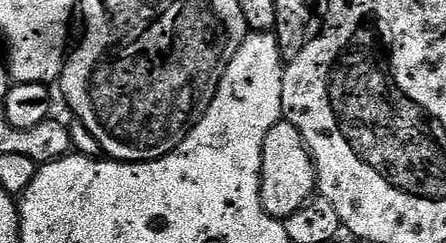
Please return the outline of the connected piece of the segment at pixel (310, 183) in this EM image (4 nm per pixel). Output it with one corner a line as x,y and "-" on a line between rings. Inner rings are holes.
282,118
272,130
268,130
268,138
264,138
262,151
262,205
269,216
285,221
287,216
296,214
300,206
304,206
315,195
318,186
318,170
314,157
300,130
292,126
290,121

